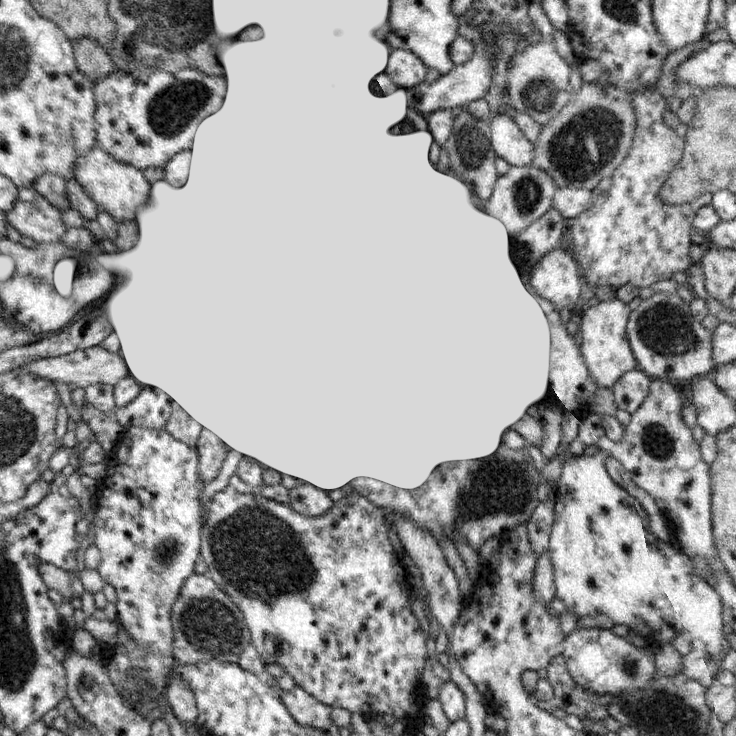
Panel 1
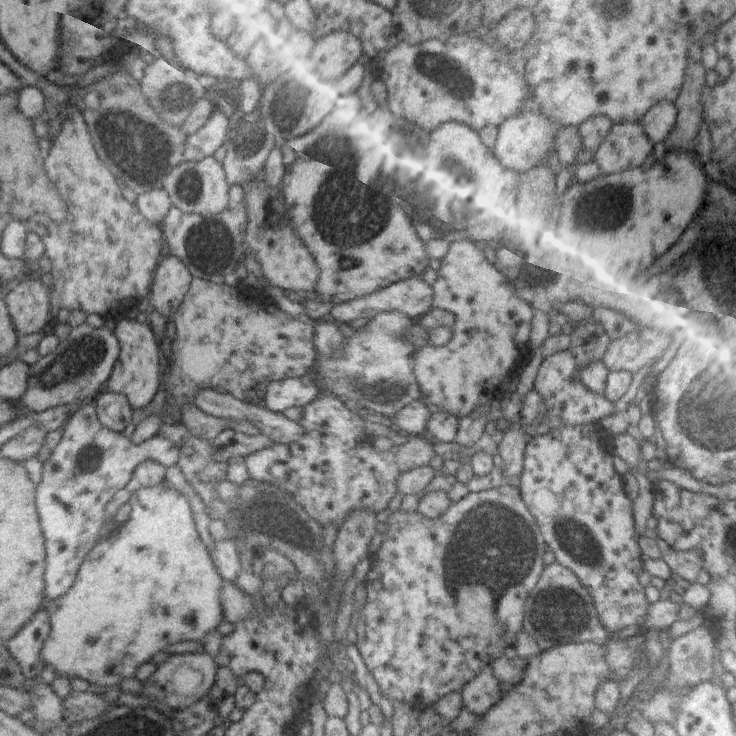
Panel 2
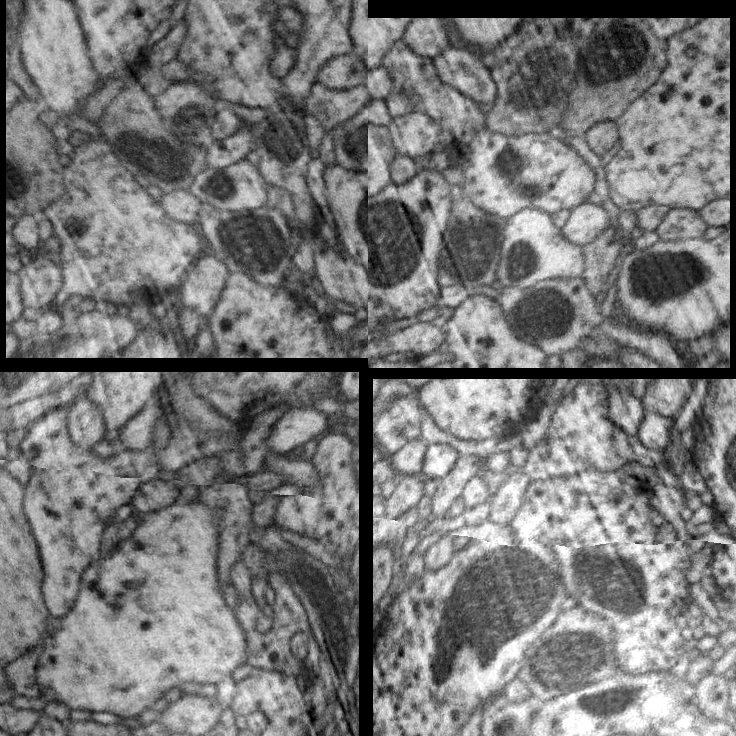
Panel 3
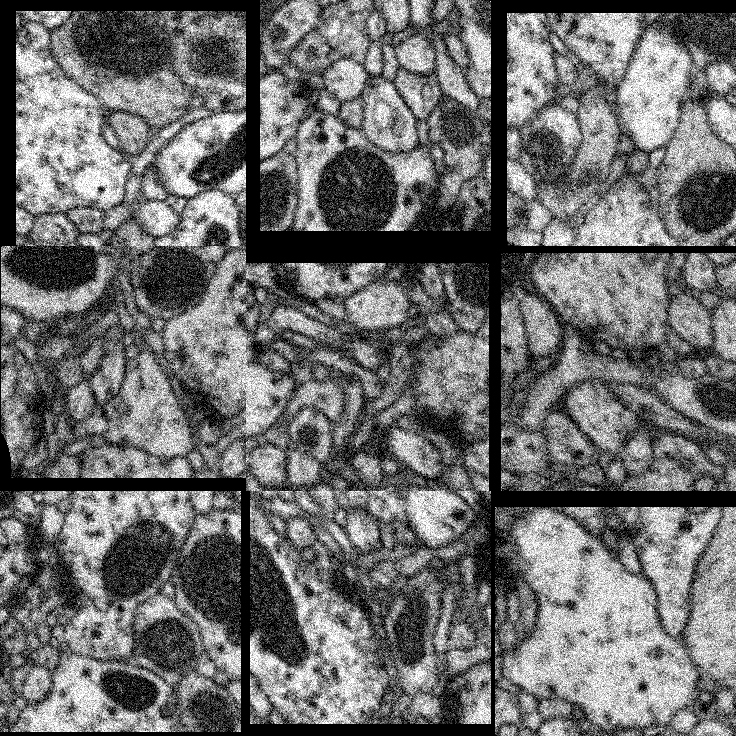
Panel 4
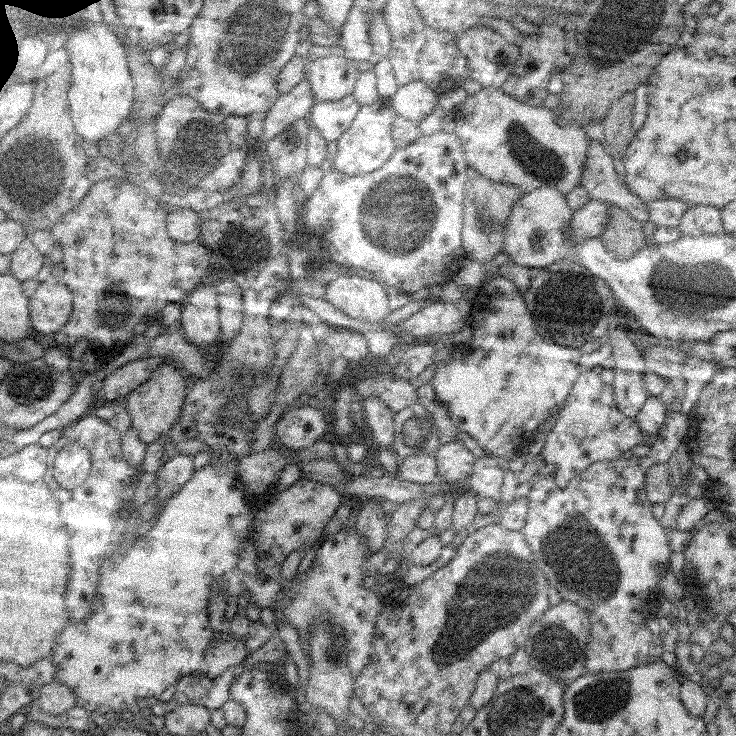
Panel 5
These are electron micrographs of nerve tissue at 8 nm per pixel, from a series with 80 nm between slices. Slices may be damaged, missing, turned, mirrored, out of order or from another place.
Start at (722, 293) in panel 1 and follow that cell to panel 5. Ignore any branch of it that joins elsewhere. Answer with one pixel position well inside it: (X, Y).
(52, 303)

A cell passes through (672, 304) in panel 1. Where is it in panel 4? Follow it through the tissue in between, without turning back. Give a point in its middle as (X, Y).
(719, 406)

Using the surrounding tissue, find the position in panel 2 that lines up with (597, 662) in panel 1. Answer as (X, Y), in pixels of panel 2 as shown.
(180, 680)

